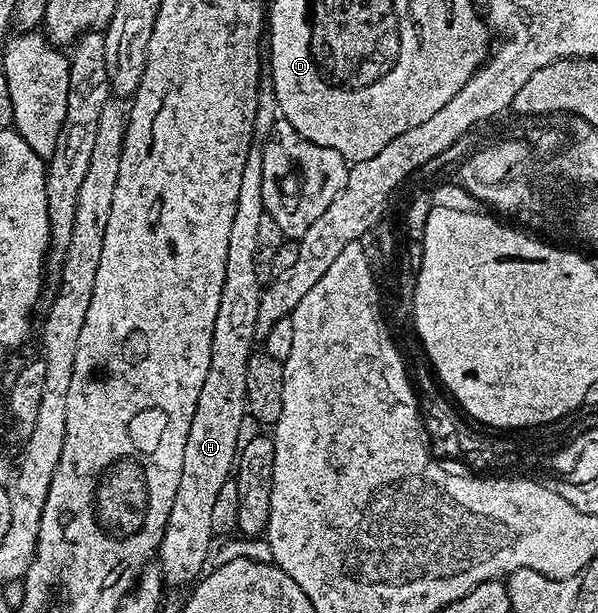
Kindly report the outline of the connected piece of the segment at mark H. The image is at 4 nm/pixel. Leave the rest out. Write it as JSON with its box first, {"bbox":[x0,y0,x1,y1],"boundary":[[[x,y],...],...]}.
{"bbox":[159,149,265,589],"boundary":[[[254,149],[249,152],[249,160],[243,169],[239,205],[235,207],[231,238],[227,241],[227,273],[223,277],[219,317],[215,317],[215,333],[211,337],[211,365],[207,369],[207,381],[203,381],[203,389],[199,393],[199,405],[195,405],[191,433],[187,433],[187,449],[183,449],[183,477],[179,477],[179,493],[175,493],[175,505],[171,505],[159,552],[161,577],[169,589],[181,587],[184,583],[192,584],[206,570],[209,542],[215,539],[211,512],[219,498],[219,489],[230,482],[239,458],[239,425],[247,413],[247,361],[255,354],[253,339],[258,338],[257,318],[263,276],[257,265],[257,238],[260,222],[265,217],[263,161],[261,151]]]}

